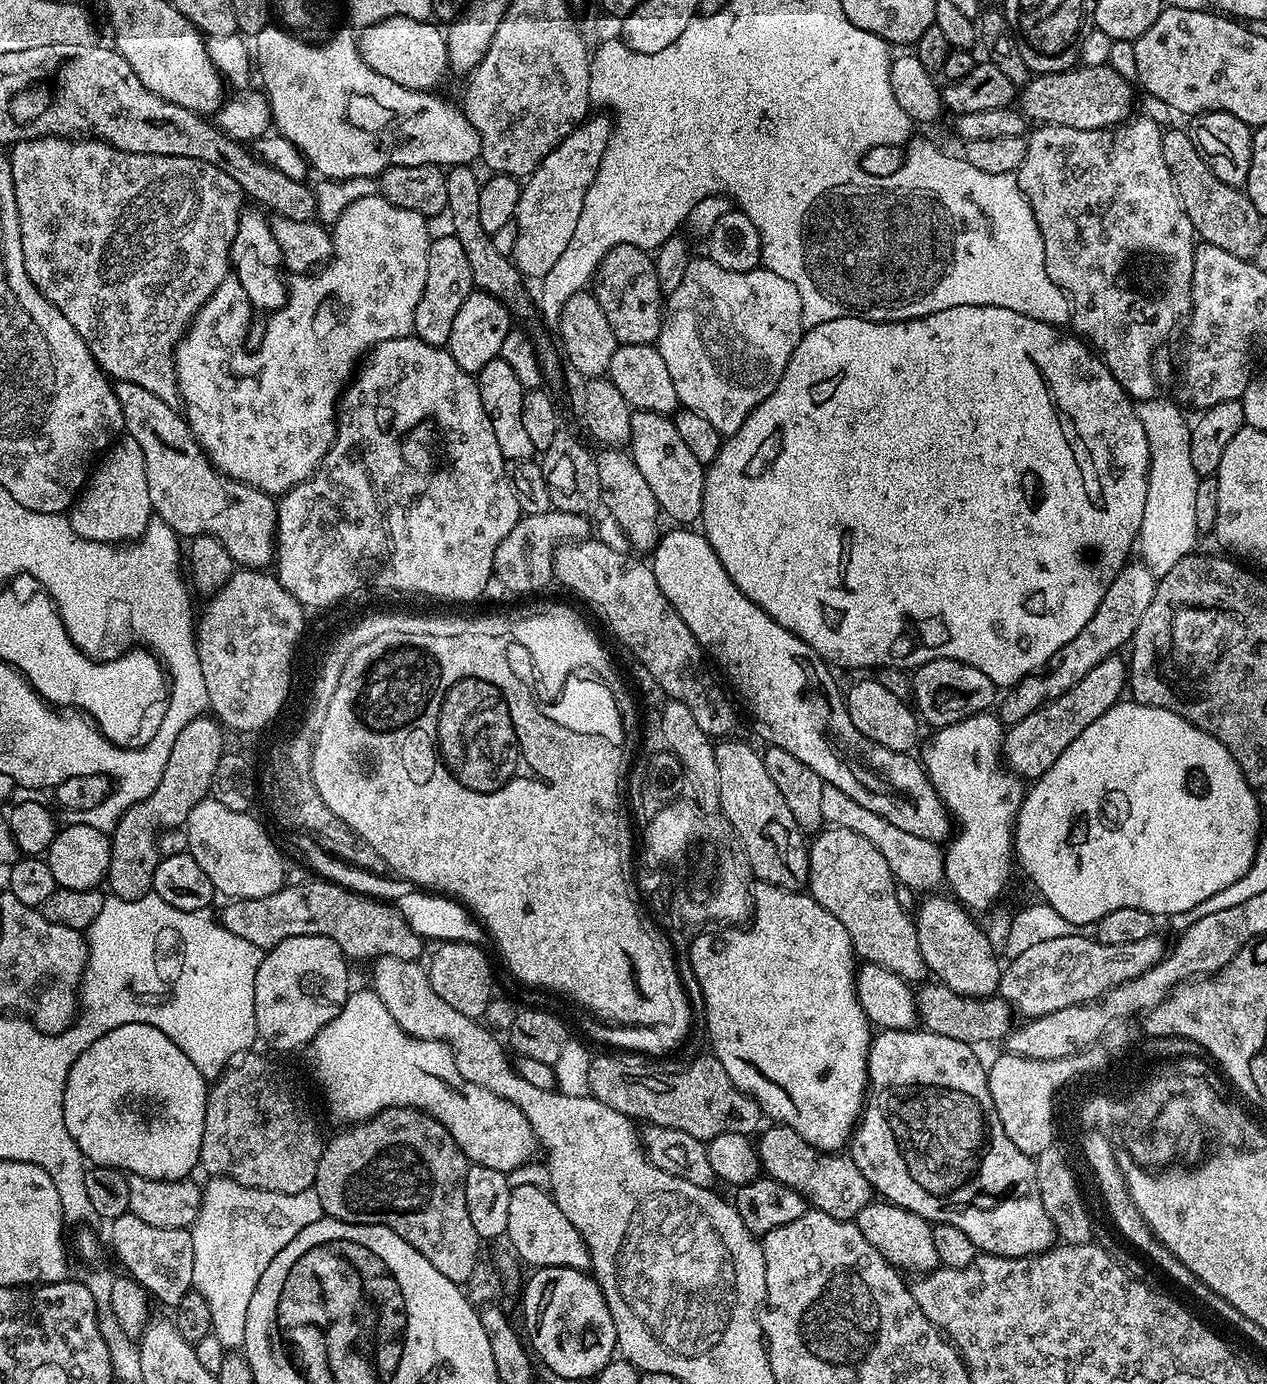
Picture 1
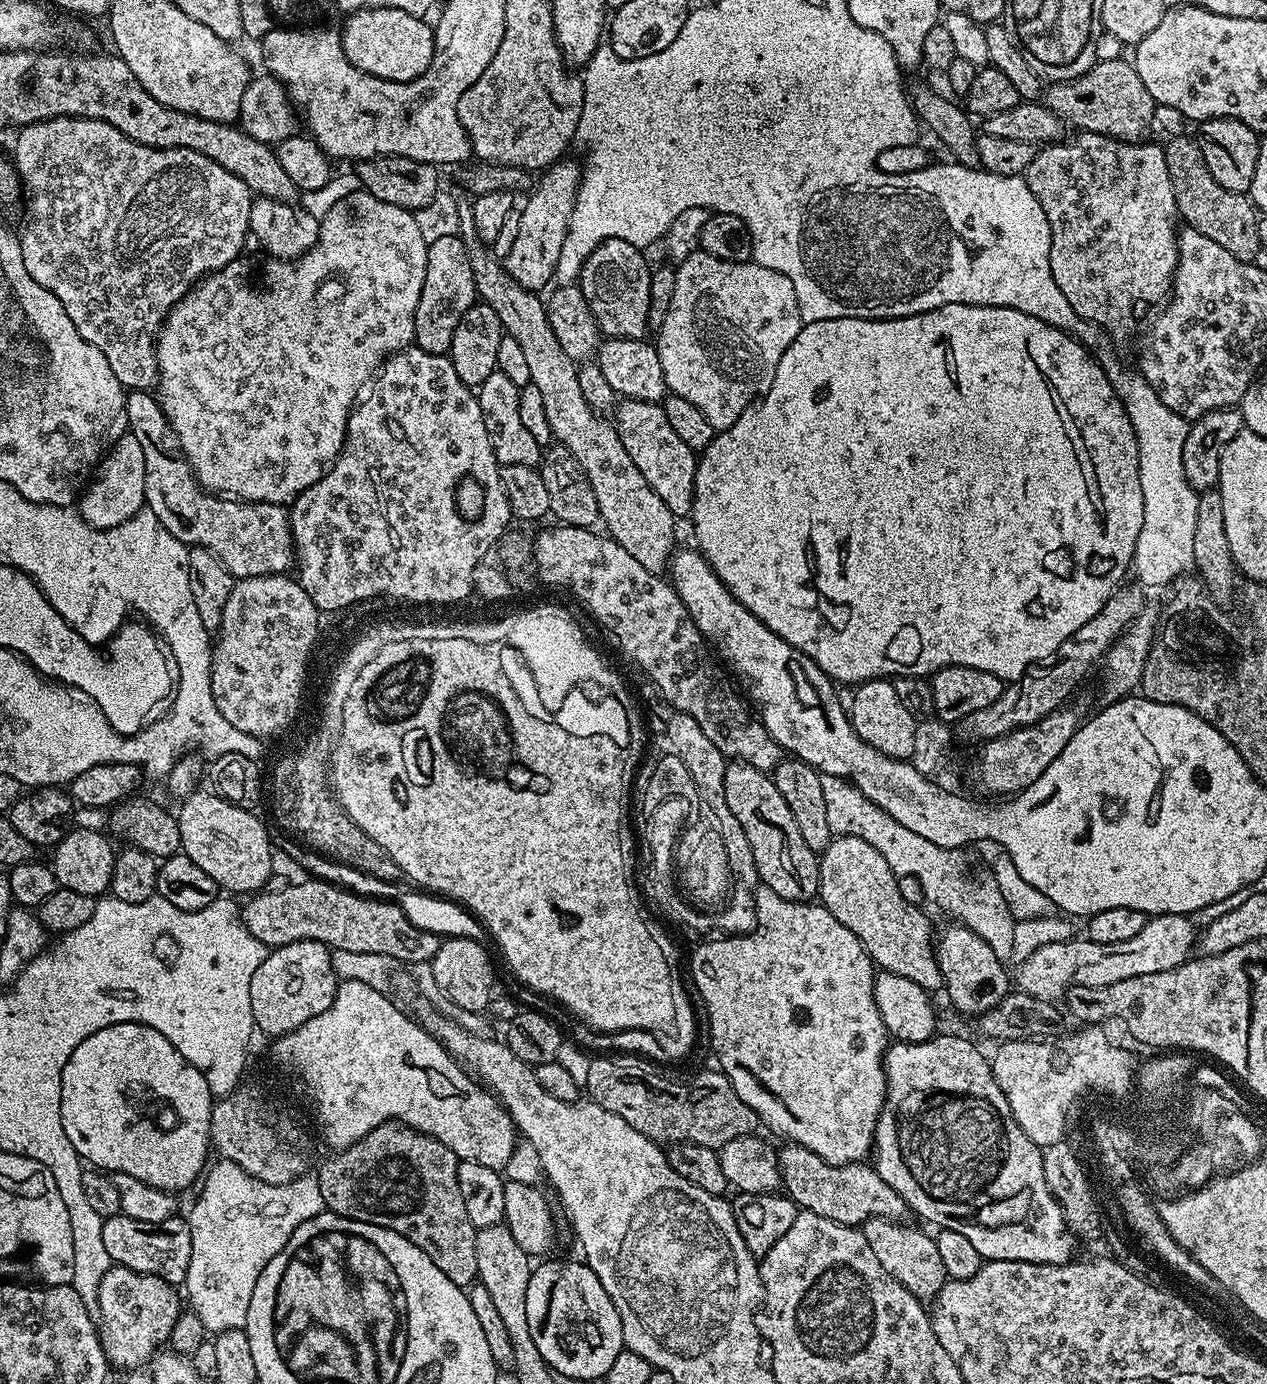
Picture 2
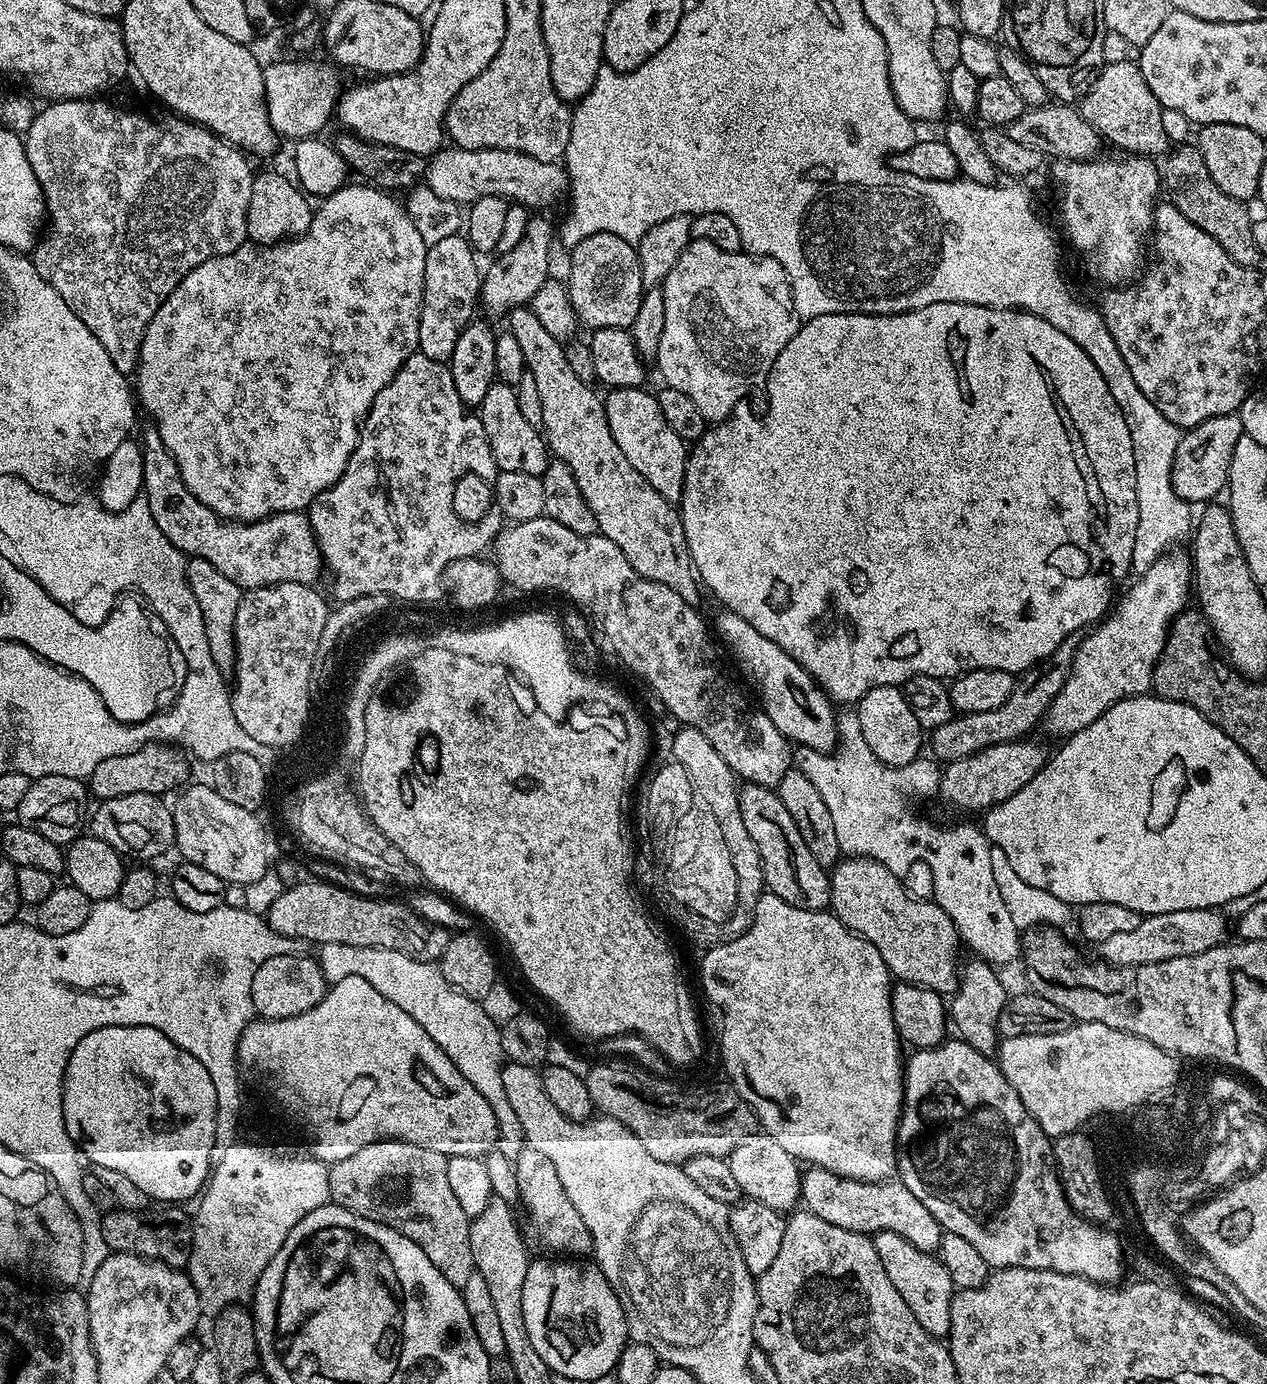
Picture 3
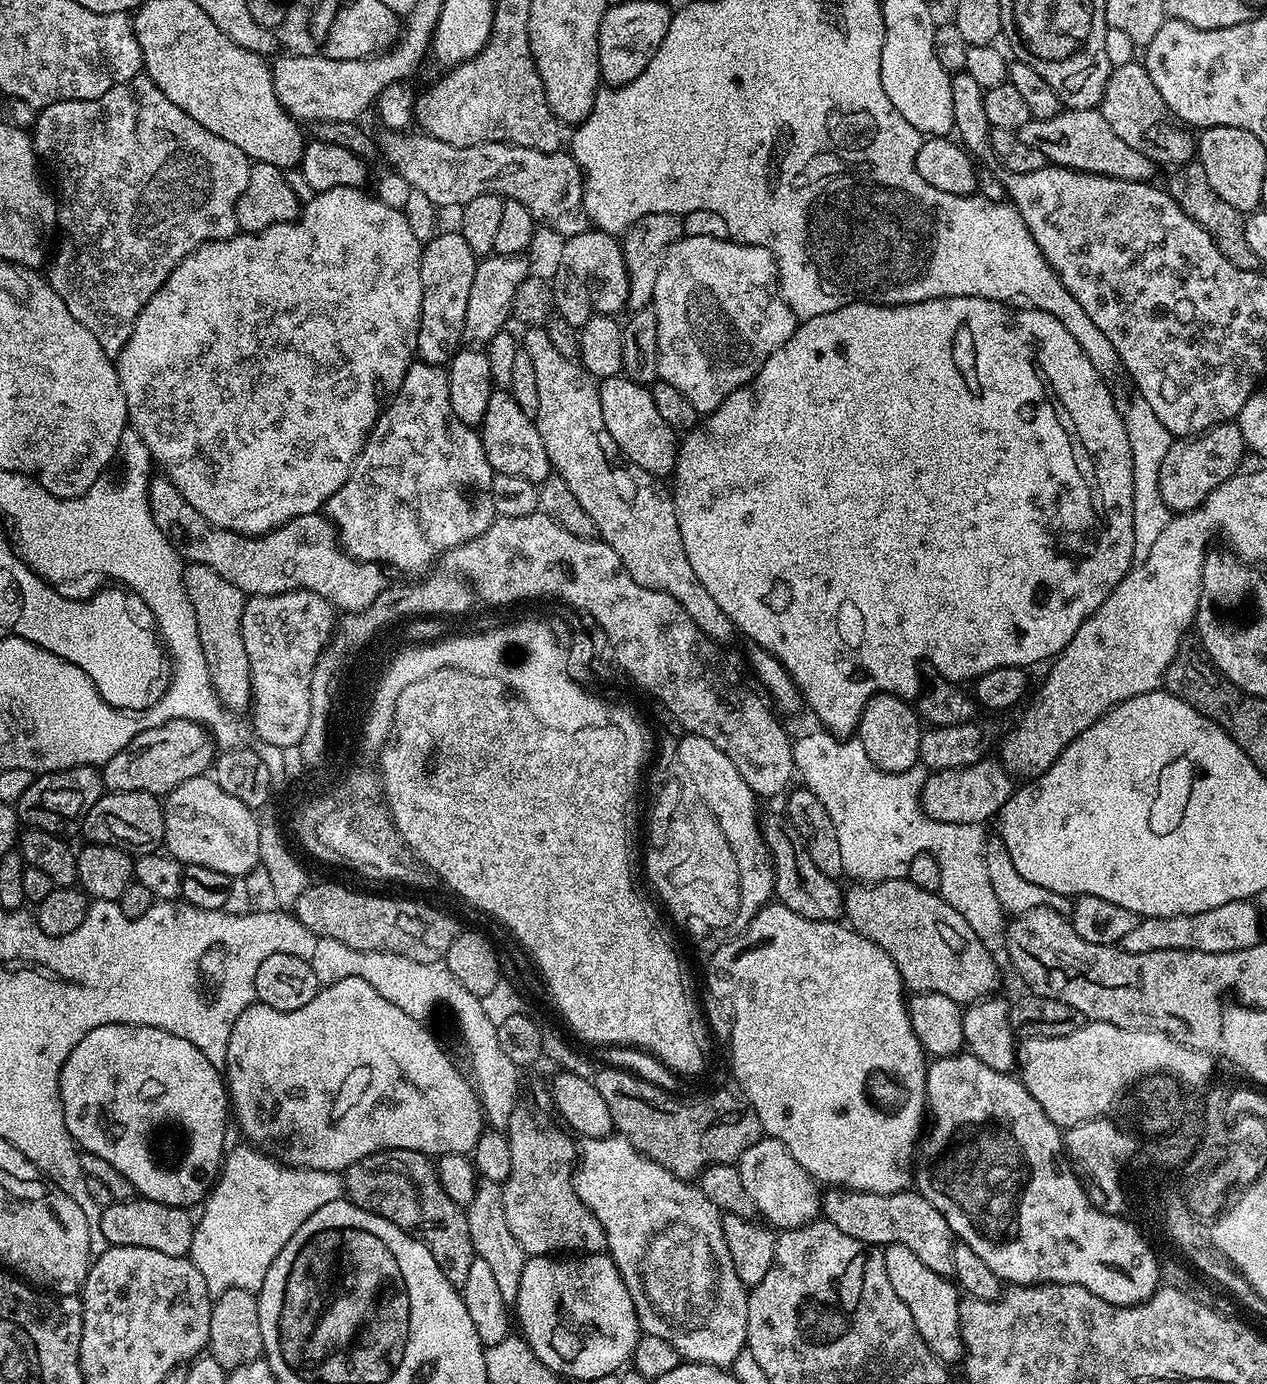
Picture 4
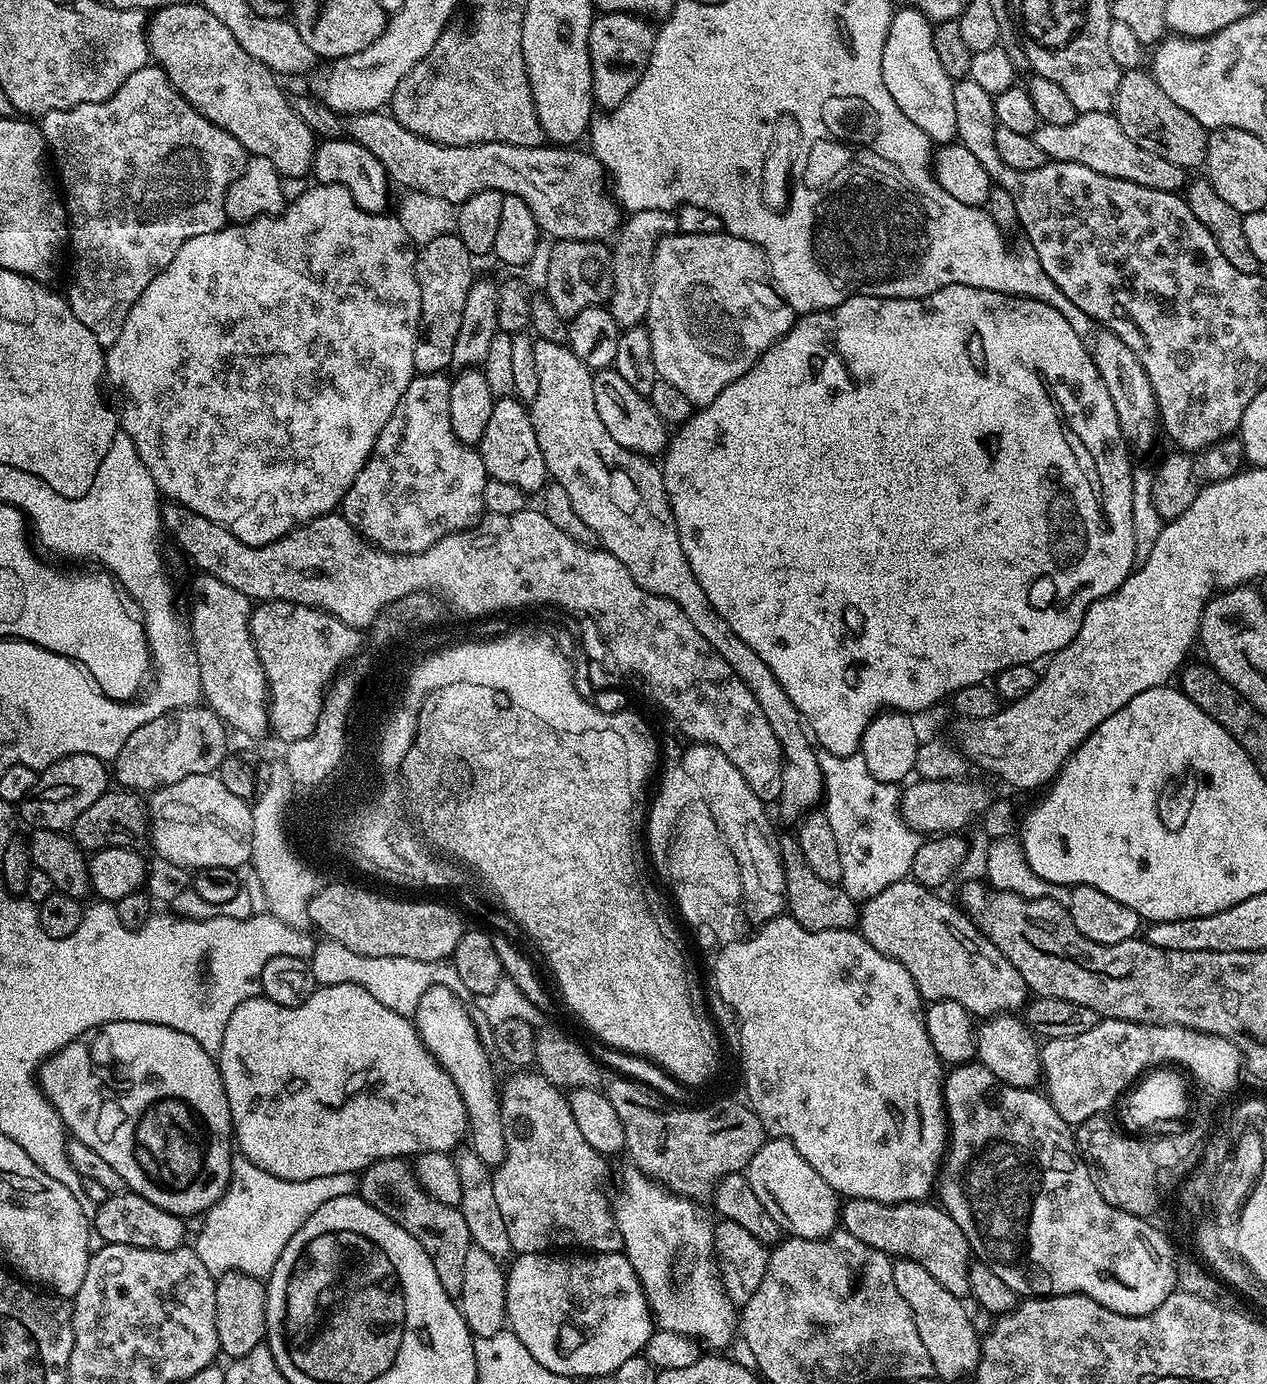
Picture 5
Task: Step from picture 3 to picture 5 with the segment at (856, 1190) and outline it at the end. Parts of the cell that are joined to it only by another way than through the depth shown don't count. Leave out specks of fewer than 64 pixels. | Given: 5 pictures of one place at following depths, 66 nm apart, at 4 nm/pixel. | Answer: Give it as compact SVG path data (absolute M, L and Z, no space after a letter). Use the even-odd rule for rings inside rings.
M862 1198L843 1201L839 1223L858 1242L866 1242L874 1250L884 1252L890 1258L903 1258L918 1262L950 1294L964 1298L971 1290L968 1278L970 1249L966 1234L962 1234L958 1222L950 1214L932 1202L902 1202L883 1204Z

